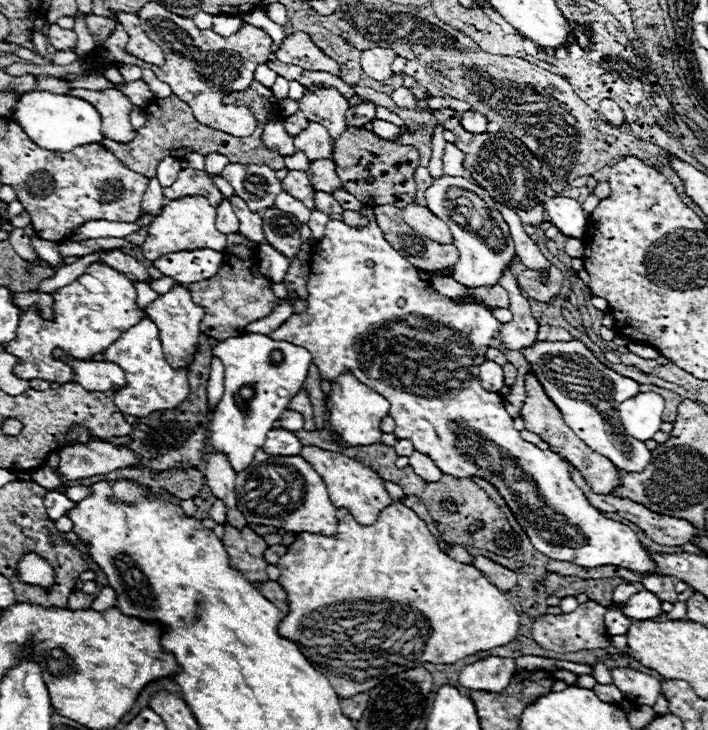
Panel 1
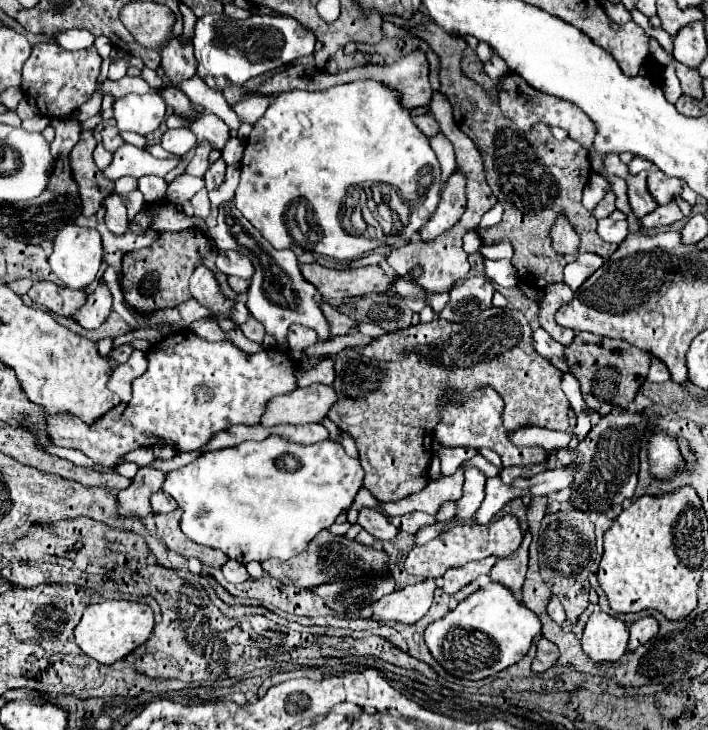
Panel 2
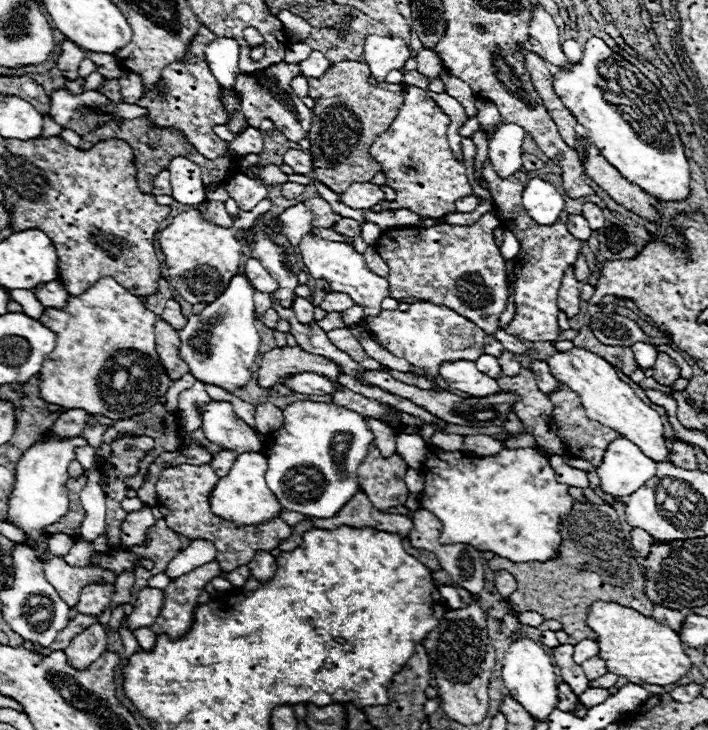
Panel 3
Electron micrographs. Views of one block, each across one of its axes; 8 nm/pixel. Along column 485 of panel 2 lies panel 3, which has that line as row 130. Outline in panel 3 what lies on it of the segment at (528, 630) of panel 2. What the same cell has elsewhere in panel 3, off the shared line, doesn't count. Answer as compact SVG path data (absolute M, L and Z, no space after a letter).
M592 36L578 66L554 74L554 90L584 126L590 142L640 190L660 202L682 202L690 194L690 164L678 128L654 84L630 62Z

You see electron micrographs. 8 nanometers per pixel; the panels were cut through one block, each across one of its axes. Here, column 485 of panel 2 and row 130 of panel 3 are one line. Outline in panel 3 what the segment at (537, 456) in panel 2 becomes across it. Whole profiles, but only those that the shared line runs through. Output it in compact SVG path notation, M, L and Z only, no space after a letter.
M404 86L404 104L398 110L396 120L370 146L370 156L382 164L386 184L396 192L394 202L384 200L374 208L374 212L406 208L420 218L440 218L454 214L456 200L472 194L472 186L466 178L466 166L452 158L446 138L448 122L448 116L424 90Z

